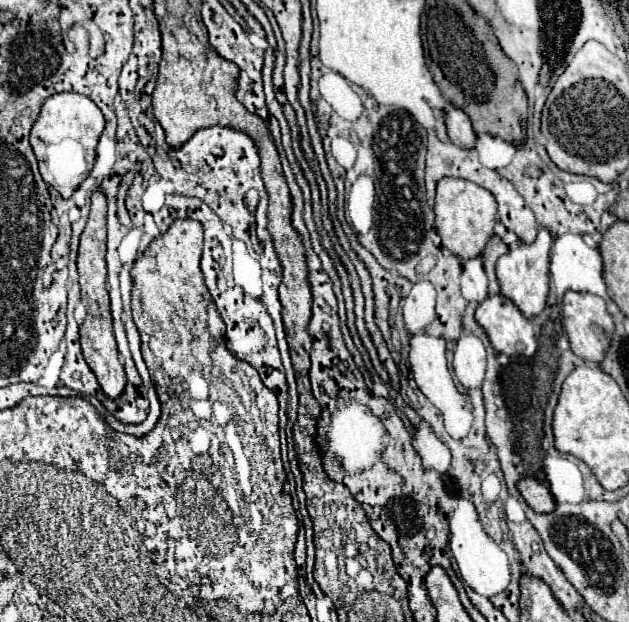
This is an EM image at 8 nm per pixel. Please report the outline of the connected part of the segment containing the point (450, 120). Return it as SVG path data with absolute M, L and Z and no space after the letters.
M449 107L445 111L445 125L447 125L447 135L457 147L473 147L475 143L475 131L471 127L469 117L465 115L463 109Z

